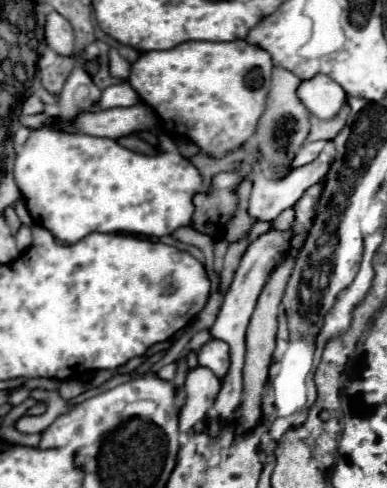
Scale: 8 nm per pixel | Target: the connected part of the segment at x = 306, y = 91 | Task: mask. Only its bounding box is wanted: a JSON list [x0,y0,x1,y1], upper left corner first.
[297,74,347,120]

